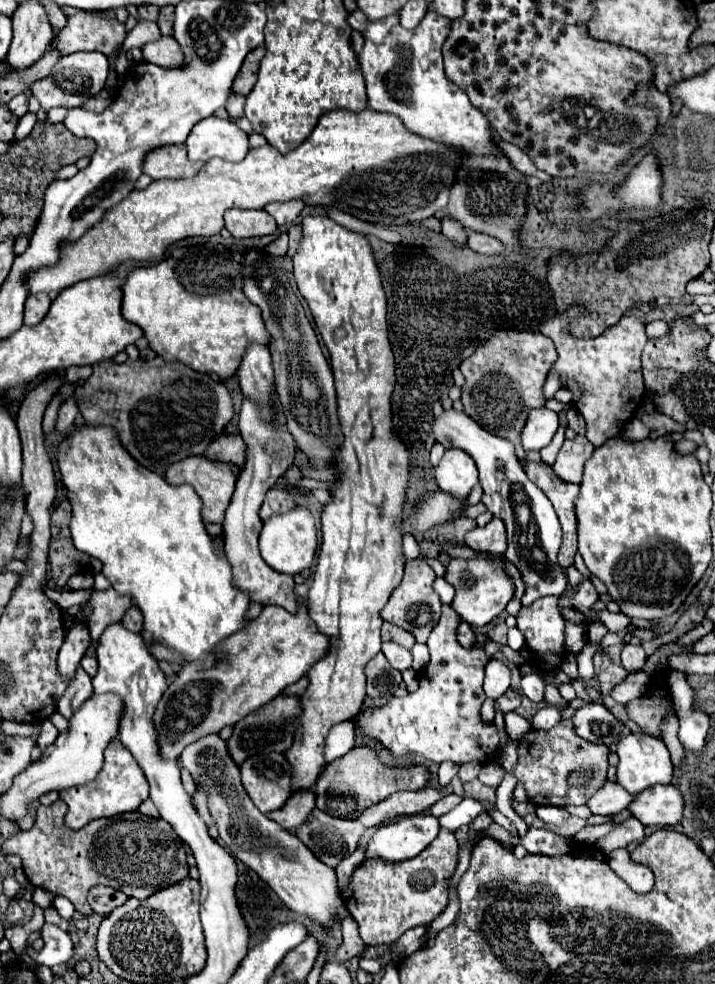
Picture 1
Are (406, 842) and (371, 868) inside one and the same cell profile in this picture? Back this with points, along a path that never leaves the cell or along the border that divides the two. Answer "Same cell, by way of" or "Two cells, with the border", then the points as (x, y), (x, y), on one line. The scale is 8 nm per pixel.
Two cells, with the border (365, 859), (374, 858), (385, 862), (399, 863), (417, 857), (438, 837), (441, 828)

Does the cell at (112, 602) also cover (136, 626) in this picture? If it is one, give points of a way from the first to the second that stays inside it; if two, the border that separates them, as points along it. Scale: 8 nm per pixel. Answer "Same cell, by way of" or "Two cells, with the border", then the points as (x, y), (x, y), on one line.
Two cells, with the border (120, 623), (122, 617), (124, 616), (124, 613), (130, 607), (132, 607), (133, 604)

